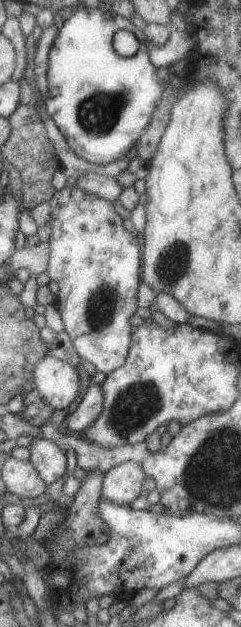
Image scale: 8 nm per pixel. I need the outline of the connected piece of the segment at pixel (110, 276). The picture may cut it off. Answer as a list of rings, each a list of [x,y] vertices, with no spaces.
[[[77,186],[64,187],[54,192],[48,201],[50,207],[51,236],[47,242],[47,276],[58,288],[54,305],[61,315],[64,332],[69,336],[77,356],[92,364],[99,372],[109,374],[125,364],[131,346],[131,330],[128,320],[137,310],[136,293],[141,274],[141,250],[137,238],[125,230],[122,219],[115,212],[114,203],[93,194],[83,192]]]

